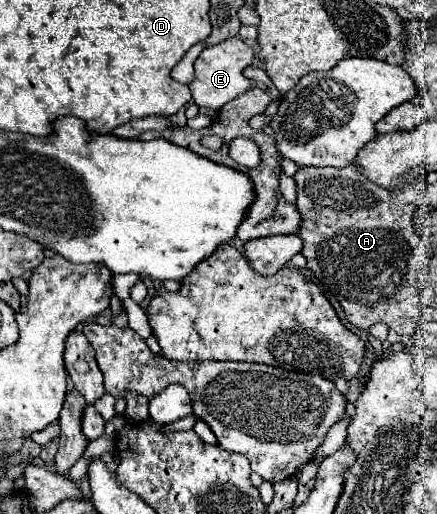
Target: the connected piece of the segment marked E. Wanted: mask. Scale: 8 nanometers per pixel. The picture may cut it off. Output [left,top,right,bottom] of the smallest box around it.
[189,38,255,110]

